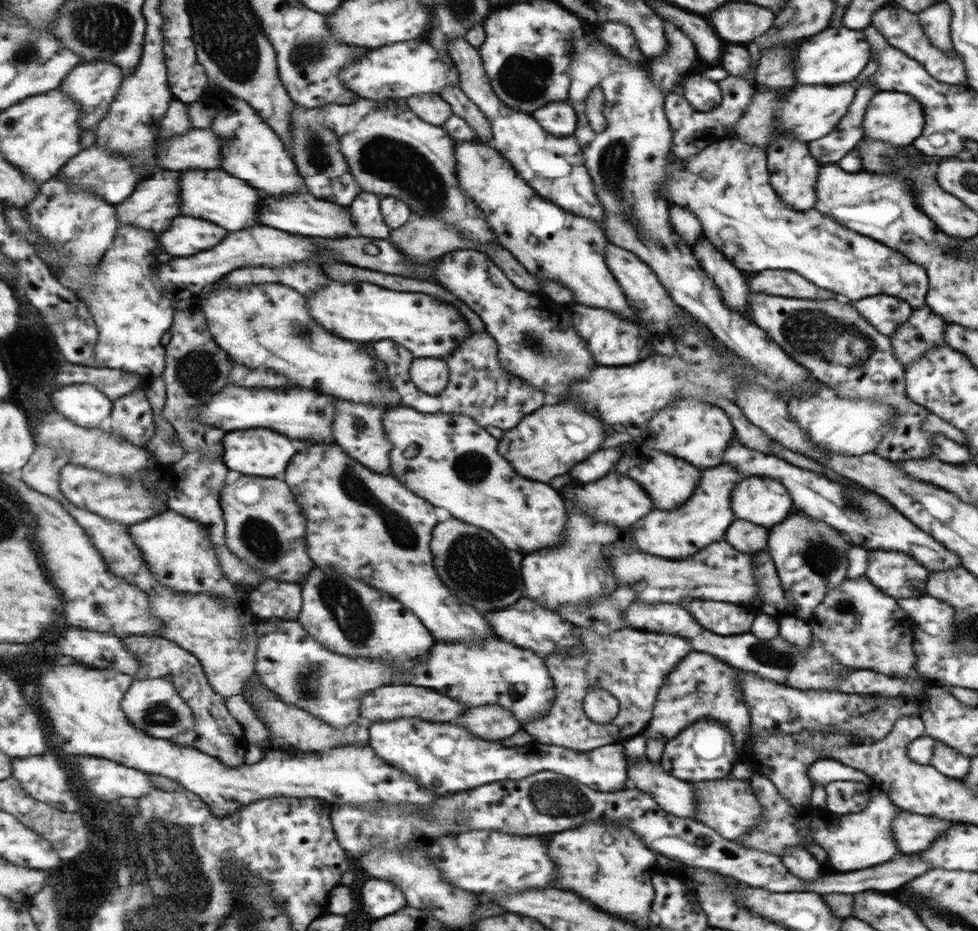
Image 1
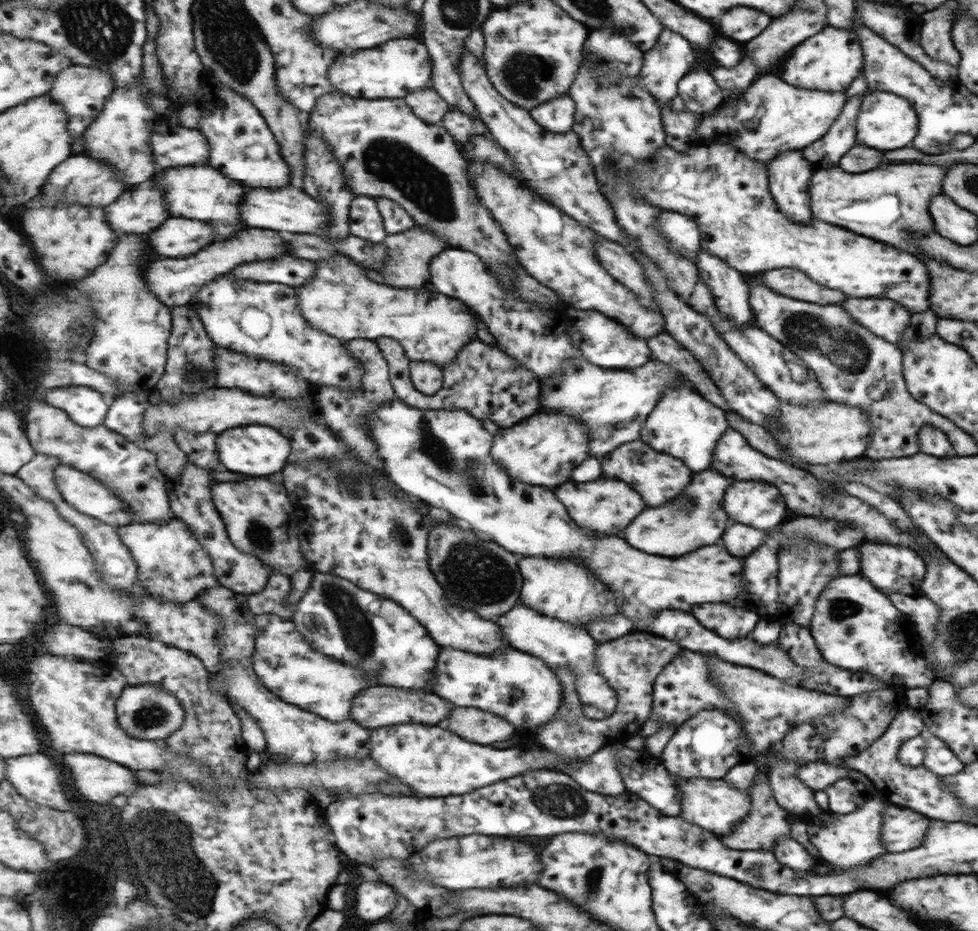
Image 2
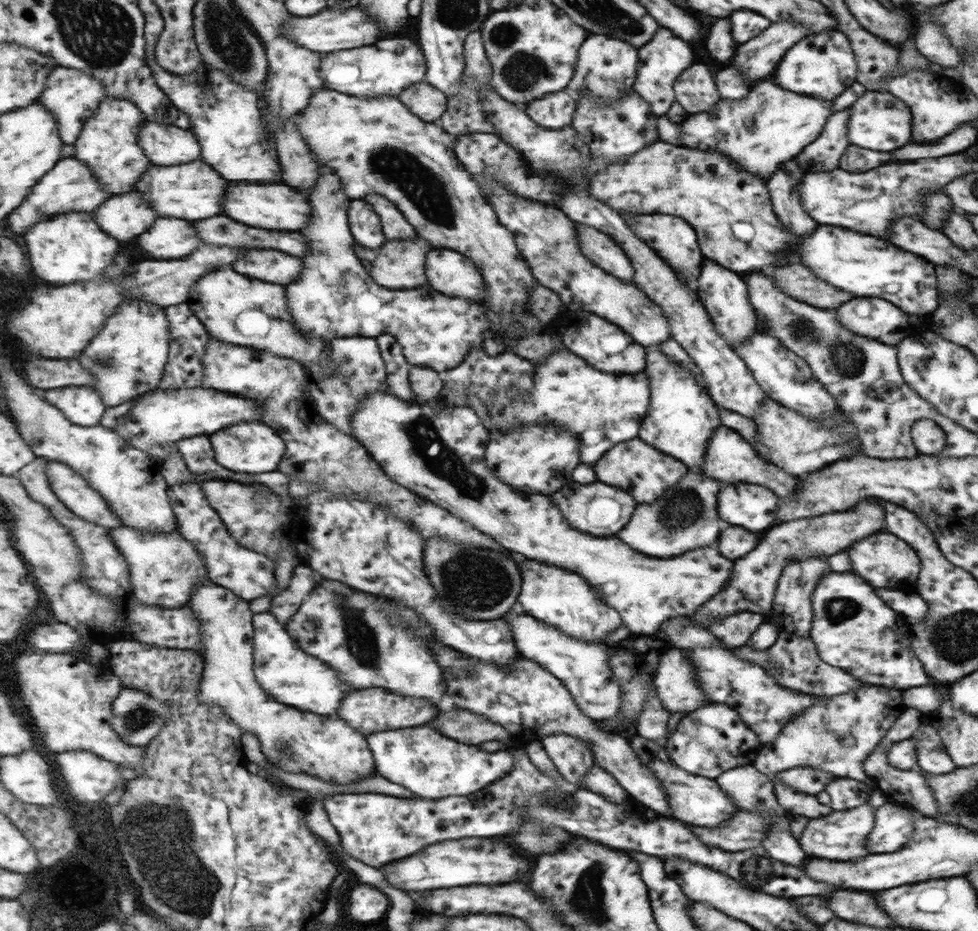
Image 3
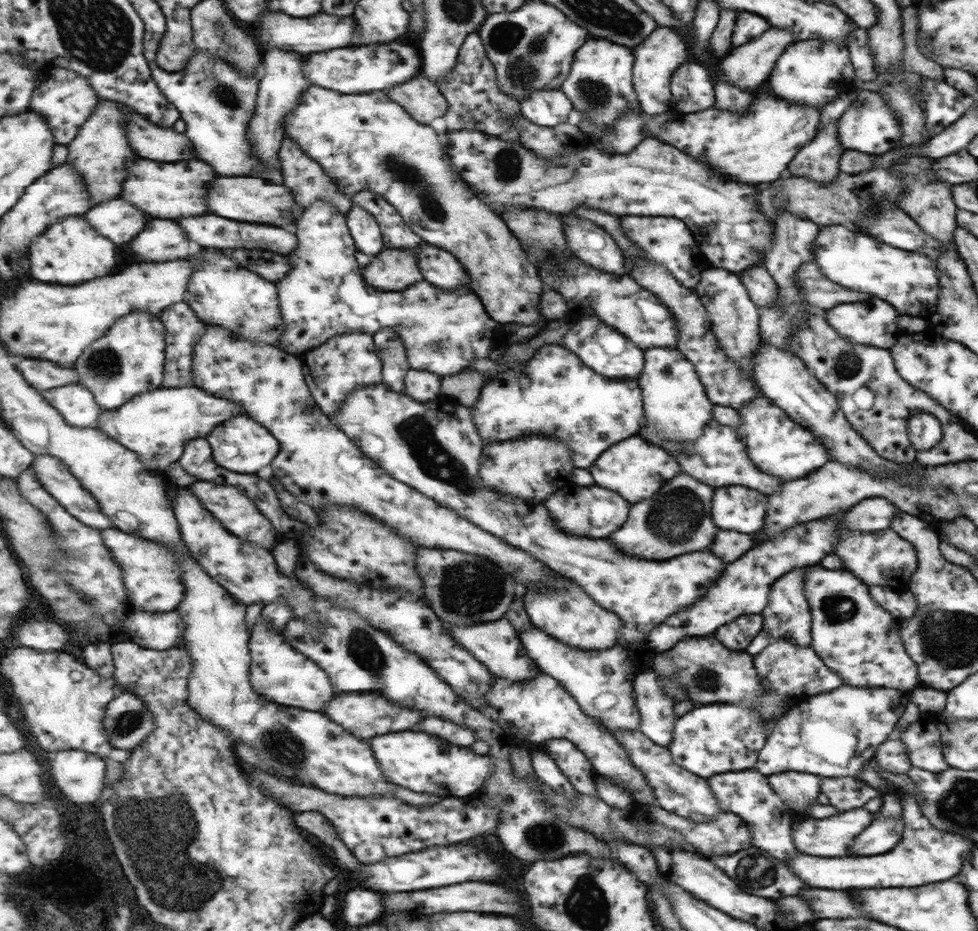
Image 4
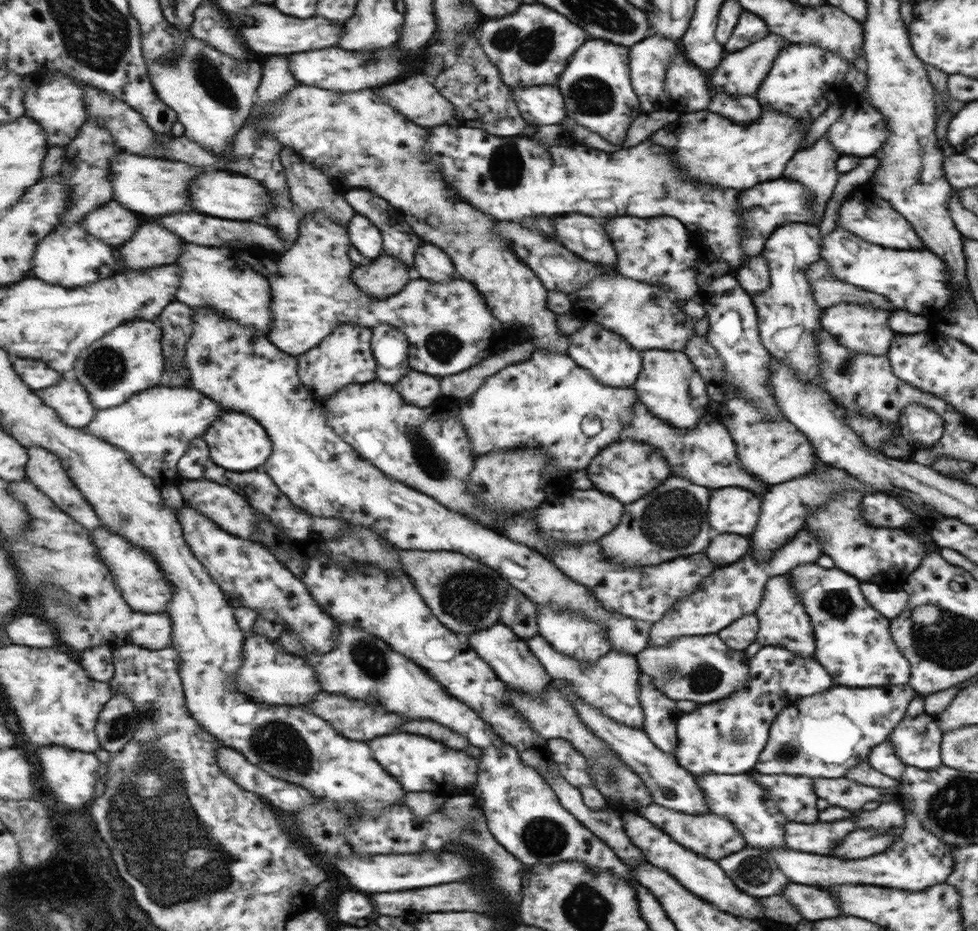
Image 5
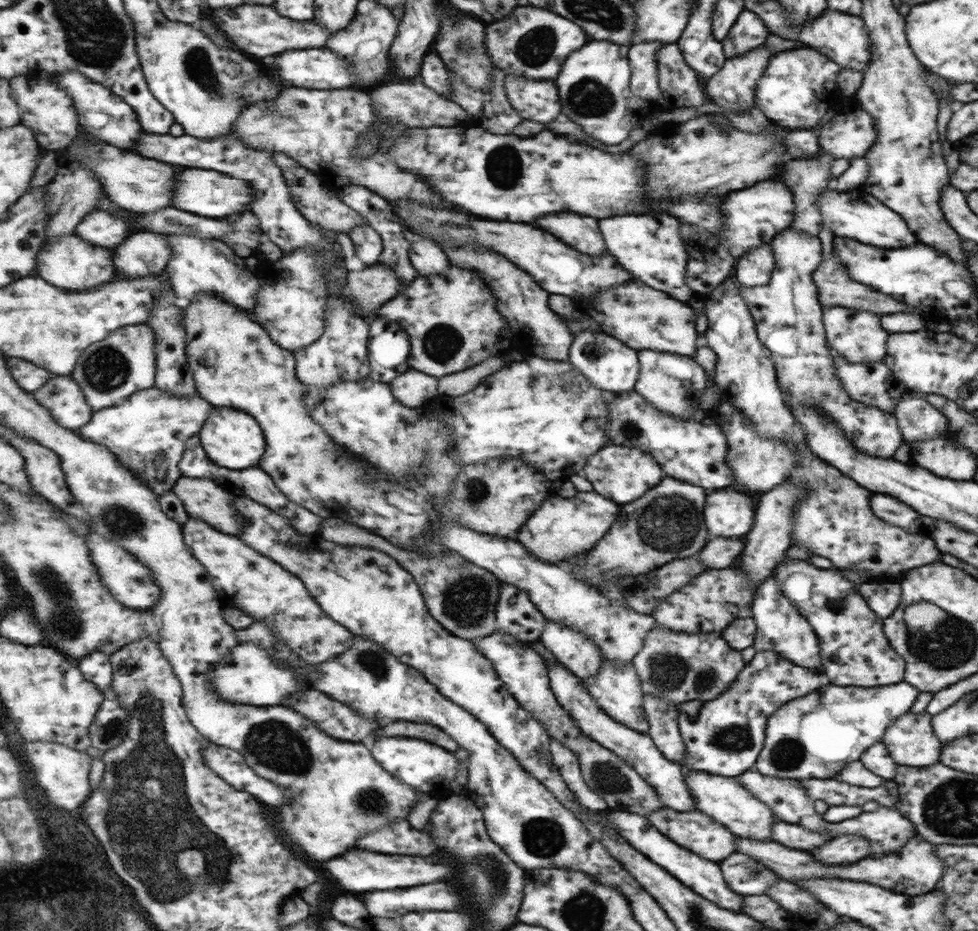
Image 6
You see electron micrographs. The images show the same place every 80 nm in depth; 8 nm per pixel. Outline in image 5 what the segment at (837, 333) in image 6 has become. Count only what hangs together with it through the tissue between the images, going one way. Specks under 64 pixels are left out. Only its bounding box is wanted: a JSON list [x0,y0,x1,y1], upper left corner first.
[820,304,895,357]

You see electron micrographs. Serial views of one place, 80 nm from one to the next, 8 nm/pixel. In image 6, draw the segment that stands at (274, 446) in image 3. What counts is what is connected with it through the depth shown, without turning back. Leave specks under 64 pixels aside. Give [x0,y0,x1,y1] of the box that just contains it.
[201,407,267,468]

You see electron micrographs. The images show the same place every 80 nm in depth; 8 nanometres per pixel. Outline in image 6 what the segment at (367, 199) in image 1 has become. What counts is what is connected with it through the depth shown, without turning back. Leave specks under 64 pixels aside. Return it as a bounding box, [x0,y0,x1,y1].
[348,223,384,267]

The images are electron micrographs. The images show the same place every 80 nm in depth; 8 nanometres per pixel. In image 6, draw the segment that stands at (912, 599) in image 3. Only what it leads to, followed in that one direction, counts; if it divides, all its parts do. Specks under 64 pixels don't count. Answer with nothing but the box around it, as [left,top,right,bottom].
[856,580,901,619]

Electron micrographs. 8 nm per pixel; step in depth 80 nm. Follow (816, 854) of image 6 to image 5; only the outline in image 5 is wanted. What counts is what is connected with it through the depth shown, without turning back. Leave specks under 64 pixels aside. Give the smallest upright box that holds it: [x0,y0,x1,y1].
[829,830,895,860]

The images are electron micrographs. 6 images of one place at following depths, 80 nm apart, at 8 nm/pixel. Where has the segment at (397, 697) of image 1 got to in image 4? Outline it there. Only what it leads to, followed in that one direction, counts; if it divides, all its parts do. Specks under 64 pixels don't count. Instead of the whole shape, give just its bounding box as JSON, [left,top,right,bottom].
[324,692,423,740]

